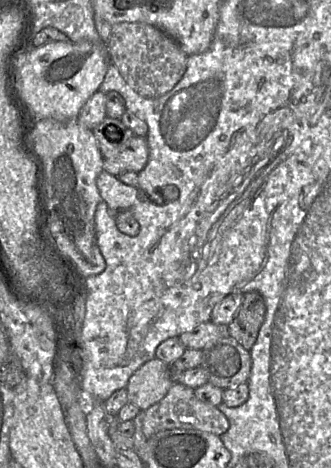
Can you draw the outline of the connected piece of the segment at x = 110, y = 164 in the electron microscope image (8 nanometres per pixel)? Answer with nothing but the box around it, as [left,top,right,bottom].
[104,136,149,176]

